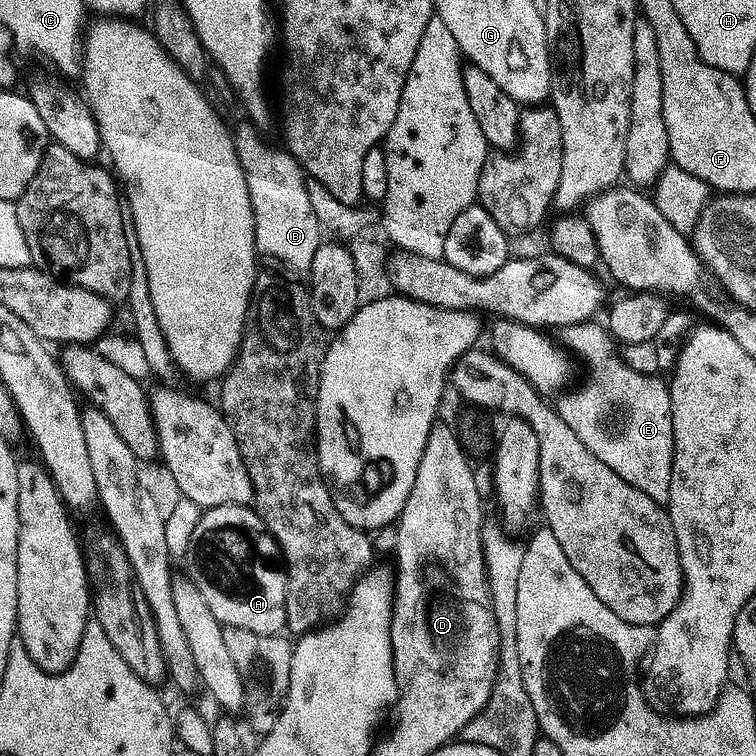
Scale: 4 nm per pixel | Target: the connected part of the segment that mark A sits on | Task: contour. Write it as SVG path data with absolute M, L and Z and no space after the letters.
M227 504L207 509L201 515L193 540L189 544L186 559L187 579L191 580L198 590L202 590L202 598L206 598L206 606L210 606L210 614L218 618L225 628L241 628L254 630L254 634L279 636L288 627L286 610L288 609L288 574L282 559L282 553L276 539L268 533L268 527L255 507L243 504Z

